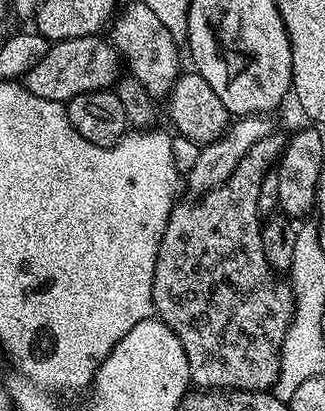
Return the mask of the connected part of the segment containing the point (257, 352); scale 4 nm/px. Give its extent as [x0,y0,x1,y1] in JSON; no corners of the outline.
[152,132,296,390]

